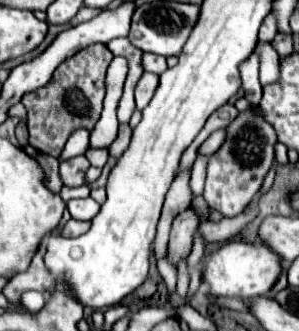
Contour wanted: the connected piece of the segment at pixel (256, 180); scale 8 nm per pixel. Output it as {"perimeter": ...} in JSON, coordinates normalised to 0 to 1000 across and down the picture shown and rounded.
{"perimeter":[[[846,157],[806,199],[806,242],[813,242],[813,278],[819,296],[839,308],[839,320],[753,387],[753,429],[739,447],[699,471],[692,483],[692,550],[679,598],[712,634],[732,634],[746,653],[793,653],[813,640],[813,628],[860,592],[860,580],[880,562],[880,544],[893,520],[920,495],[920,387],[873,350],[866,308],[873,308],[873,254],[866,254],[866,163]]]}

